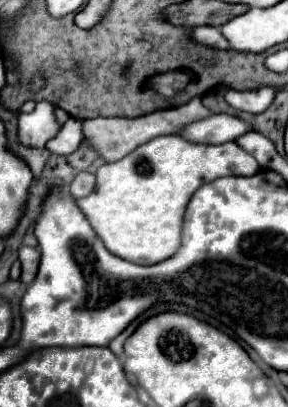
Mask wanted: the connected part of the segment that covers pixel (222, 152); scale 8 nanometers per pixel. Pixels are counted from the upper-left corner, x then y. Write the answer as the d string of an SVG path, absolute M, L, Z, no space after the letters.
M163 135L139 145L131 155L115 163L105 163L97 169L95 191L77 201L81 213L89 219L91 227L105 243L105 247L123 259L129 259L139 265L153 265L167 257L171 257L181 243L181 219L183 211L193 195L193 191L213 179L227 175L255 175L259 171L257 161L245 153L237 143L221 143L221 145L203 145L189 143L175 135Z

